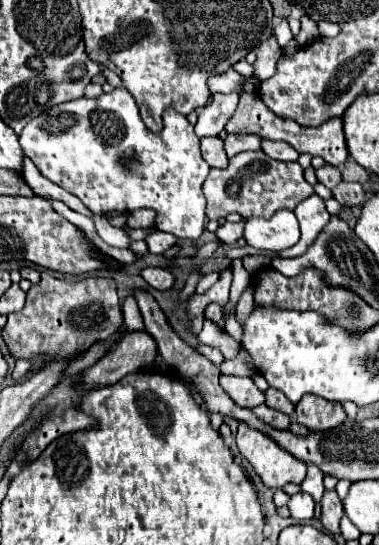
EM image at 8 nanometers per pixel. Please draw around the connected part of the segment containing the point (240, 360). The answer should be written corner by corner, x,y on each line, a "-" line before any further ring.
241,349
233,359
225,359
219,365
219,369
221,369
221,375
243,375
243,377
247,375
247,377
251,377
255,373
253,361
245,349

